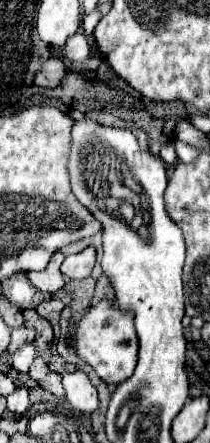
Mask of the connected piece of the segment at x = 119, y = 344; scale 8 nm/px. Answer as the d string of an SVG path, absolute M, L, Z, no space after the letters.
M99 301L97 305L89 307L85 317L81 317L77 329L75 329L75 353L95 369L95 373L107 383L107 385L119 385L125 379L131 377L137 365L137 333L133 325L133 313L119 309L113 301Z

